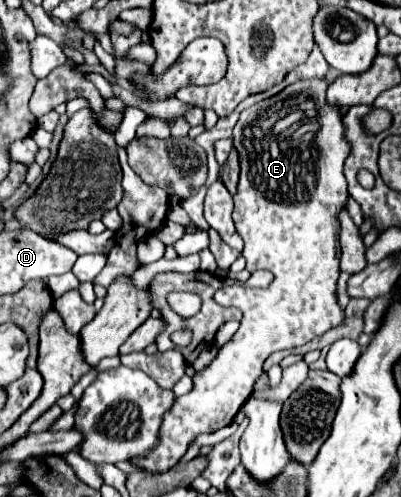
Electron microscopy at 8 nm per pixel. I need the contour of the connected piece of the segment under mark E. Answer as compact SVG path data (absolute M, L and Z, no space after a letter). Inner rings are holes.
M321 79L321 81L297 81L297 83L291 83L287 85L281 93L245 109L233 129L233 143L235 143L235 149L239 151L239 161L241 161L241 177L239 177L239 185L237 185L237 193L235 193L235 209L233 209L233 221L235 221L235 227L237 227L237 233L241 235L241 239L245 241L245 247L243 247L243 257L247 261L247 269L249 271L255 271L255 269L269 269L275 279L273 283L267 287L267 289L250 289L241 285L225 286L223 289L219 289L215 293L215 301L219 301L219 305L225 305L225 307L239 307L243 311L243 319L241 319L241 327L239 331L233 335L233 339L223 345L219 349L219 355L215 357L215 361L201 373L195 373L193 375L193 391L183 395L183 397L177 397L177 401L173 403L173 409L169 409L169 413L165 413L165 421L161 425L161 445L157 451L153 451L153 455L149 457L141 457L141 461L137 461L137 465L145 467L147 471L151 473L165 473L167 469L175 467L177 461L185 455L187 451L187 445L201 433L213 433L225 425L229 425L233 421L233 417L237 415L237 411L241 409L241 405L249 399L251 391L253 391L253 385L255 381L259 379L259 375L263 373L263 363L265 359L273 353L273 351L279 351L279 349L295 349L295 347L301 347L305 345L307 341L311 341L313 337L319 337L323 335L327 329L331 327L337 327L341 321L343 321L343 309L337 305L337 297L335 297L335 289L337 289L337 277L339 277L339 219L337 219L337 213L345 207L345 201L349 197L347 193L347 181L343 177L343 161L345 157L349 155L349 143L343 139L343 123L341 123L341 113L339 113L339 107L333 107L327 103L325 99L325 91L327 91L327 81Z

